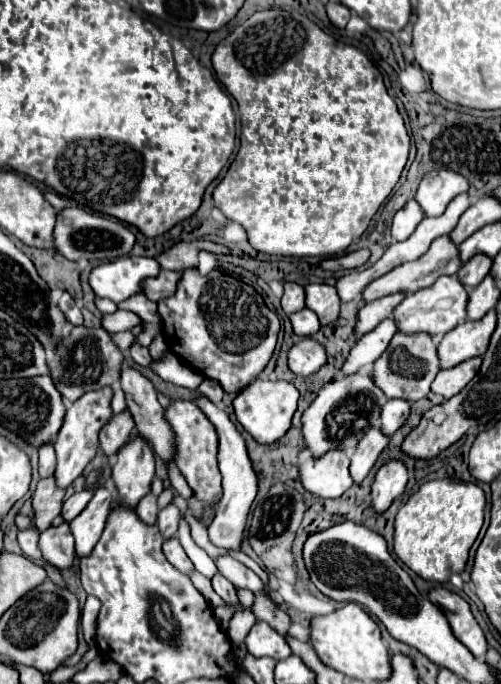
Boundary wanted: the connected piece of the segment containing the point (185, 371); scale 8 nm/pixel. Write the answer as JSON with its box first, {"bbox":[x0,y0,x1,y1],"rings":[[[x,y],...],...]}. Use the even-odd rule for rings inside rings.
{"bbox":[152,352,204,390],"rings":[[[170,352],[168,360],[164,362],[152,362],[152,370],[166,382],[172,382],[176,386],[184,386],[184,388],[192,388],[196,390],[198,384],[204,380],[204,376],[200,372],[196,372],[192,366],[188,366],[186,362],[182,362],[178,356],[174,356]]]}

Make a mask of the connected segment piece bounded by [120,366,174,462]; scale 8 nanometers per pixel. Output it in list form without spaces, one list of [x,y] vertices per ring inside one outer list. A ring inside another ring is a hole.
[[[122,368],[120,388],[126,394],[126,406],[134,414],[138,432],[152,444],[154,452],[162,456],[164,462],[174,458],[174,436],[164,420],[164,408],[156,400],[156,390],[152,382],[142,376],[136,368]]]

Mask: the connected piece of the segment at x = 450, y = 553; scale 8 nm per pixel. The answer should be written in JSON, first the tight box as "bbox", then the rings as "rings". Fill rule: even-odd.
{"bbox":[394,480,484,582],"rings":[[[432,480],[420,486],[416,494],[408,498],[408,502],[396,514],[396,538],[394,552],[396,556],[420,578],[432,582],[446,582],[450,574],[460,574],[468,560],[468,550],[480,534],[484,524],[484,492],[474,482],[458,482],[458,480]]]}

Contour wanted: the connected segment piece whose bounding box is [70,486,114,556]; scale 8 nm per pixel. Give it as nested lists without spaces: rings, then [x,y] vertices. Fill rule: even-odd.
[[[100,486],[94,492],[92,502],[70,522],[70,530],[76,538],[76,554],[86,556],[96,546],[104,526],[106,518],[112,512],[112,490],[106,486]]]

